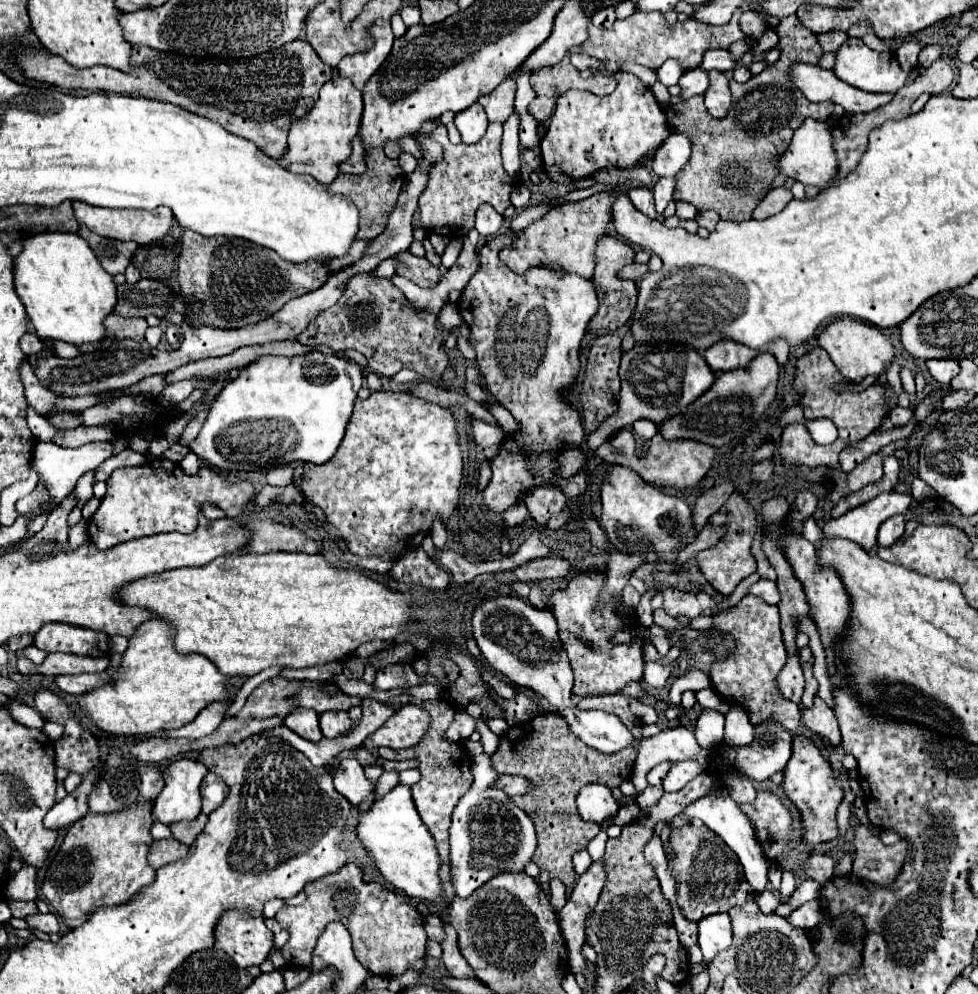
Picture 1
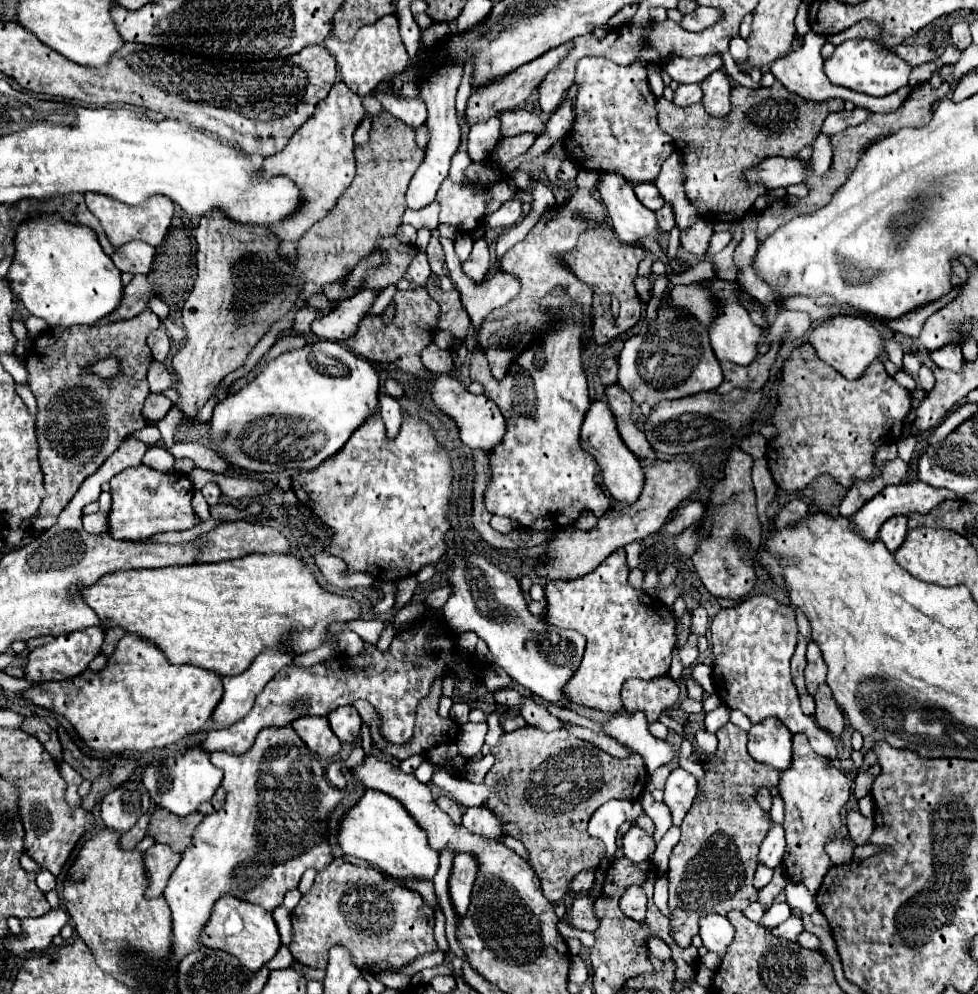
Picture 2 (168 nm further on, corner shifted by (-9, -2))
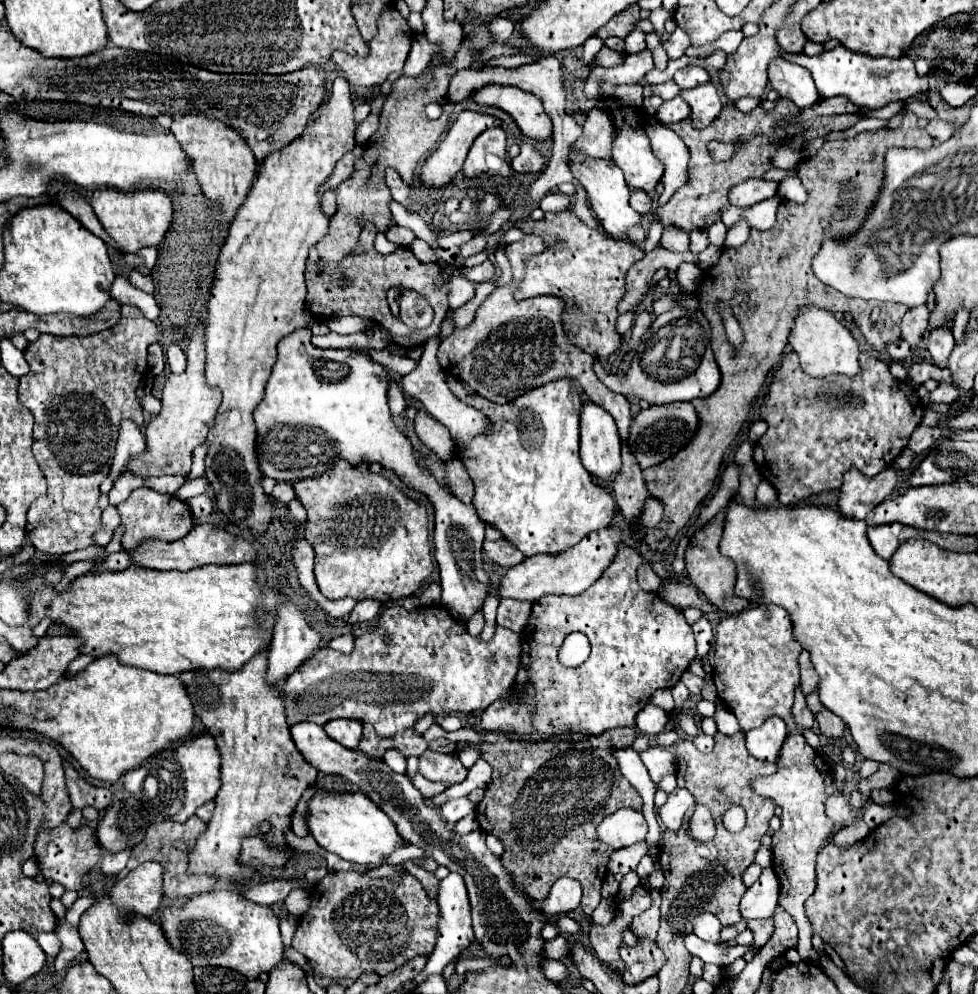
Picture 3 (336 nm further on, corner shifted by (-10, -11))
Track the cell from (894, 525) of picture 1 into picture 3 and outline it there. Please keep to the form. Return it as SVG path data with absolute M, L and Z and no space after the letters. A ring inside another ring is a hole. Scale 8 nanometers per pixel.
M885 524L885 526L869 526L869 542L873 546L873 550L883 558L889 560L895 550L899 548L899 532L901 532L903 524Z

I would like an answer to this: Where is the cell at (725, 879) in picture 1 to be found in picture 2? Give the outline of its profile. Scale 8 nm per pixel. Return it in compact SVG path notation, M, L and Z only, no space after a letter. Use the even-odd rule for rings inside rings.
M728 721L716 731L716 735L718 735L718 749L716 753L702 759L704 779L698 781L698 795L694 799L692 809L684 817L684 823L680 825L682 837L674 845L670 855L670 865L668 865L668 885L670 885L668 907L672 911L670 935L684 949L690 947L692 935L698 933L700 917L708 913L728 915L732 909L742 911L756 901L758 889L752 885L754 871L756 871L756 855L762 839L770 831L768 811L764 811L756 803L756 793L762 787L774 789L780 779L780 771L774 771L774 767L762 767L762 763L754 763L754 759L746 751L746 739L748 739L746 731L734 727L734 723Z

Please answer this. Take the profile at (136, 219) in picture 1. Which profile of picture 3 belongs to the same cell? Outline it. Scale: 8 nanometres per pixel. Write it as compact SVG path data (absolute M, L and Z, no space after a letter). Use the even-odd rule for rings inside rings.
M99 188L99 192L93 192L91 196L91 206L105 232L123 254L137 252L145 246L159 246L171 226L171 198L161 190L143 190L135 192L135 196L123 196L121 192L111 192L111 188Z

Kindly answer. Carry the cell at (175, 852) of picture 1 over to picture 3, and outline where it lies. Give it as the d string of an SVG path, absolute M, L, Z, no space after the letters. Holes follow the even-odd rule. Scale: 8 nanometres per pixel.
M143 862L119 880L109 894L121 912L153 916L163 900L163 866L159 862Z

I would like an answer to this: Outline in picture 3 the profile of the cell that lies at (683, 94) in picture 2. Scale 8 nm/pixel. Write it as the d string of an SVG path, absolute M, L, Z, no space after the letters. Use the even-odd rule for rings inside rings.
M677 96L673 100L663 102L657 110L657 116L659 116L661 122L667 122L667 124L669 122L681 122L687 116L691 116L691 106L681 96Z

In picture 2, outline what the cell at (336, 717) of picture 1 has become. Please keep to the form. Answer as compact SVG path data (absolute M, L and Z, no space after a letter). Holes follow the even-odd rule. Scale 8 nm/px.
M338 707L328 715L330 727L342 743L352 743L360 735L362 719L354 707Z

